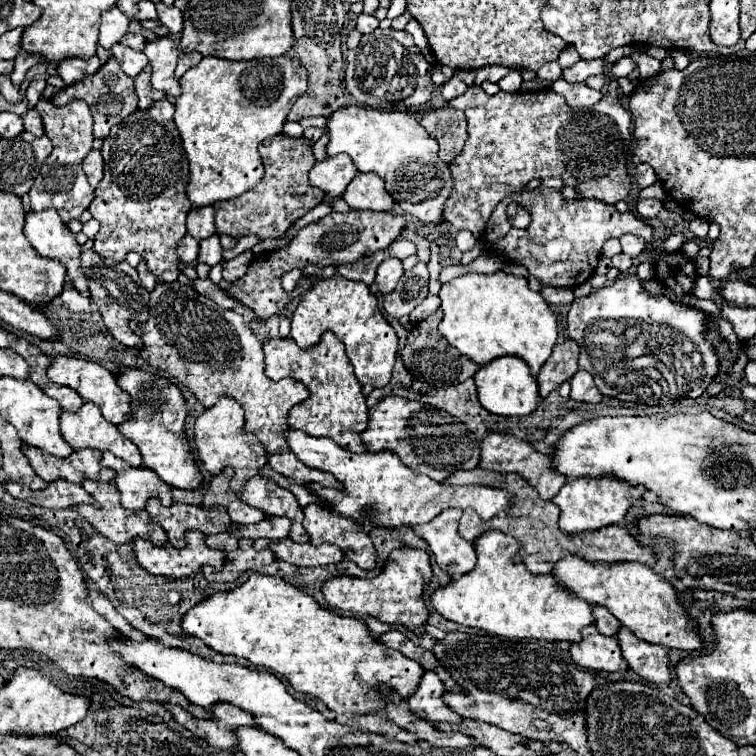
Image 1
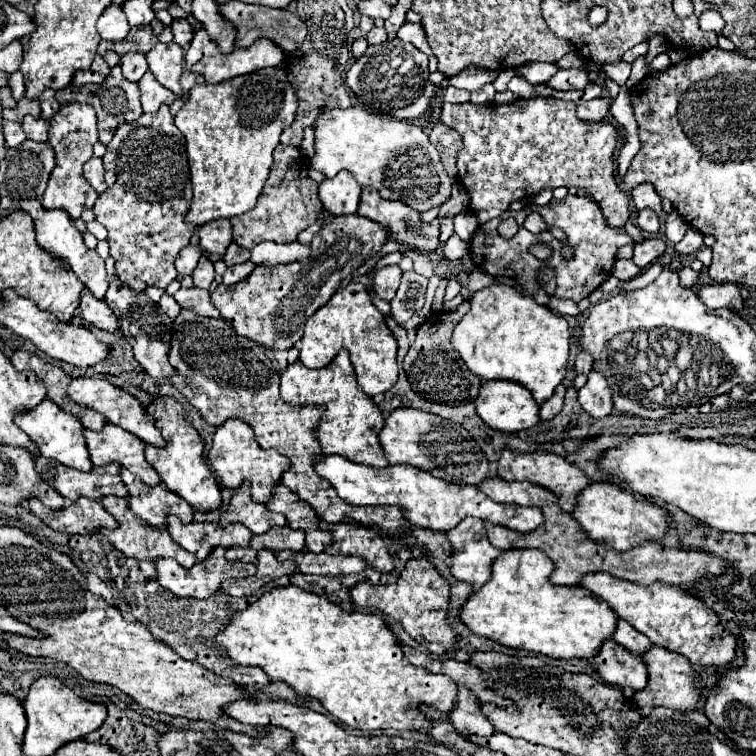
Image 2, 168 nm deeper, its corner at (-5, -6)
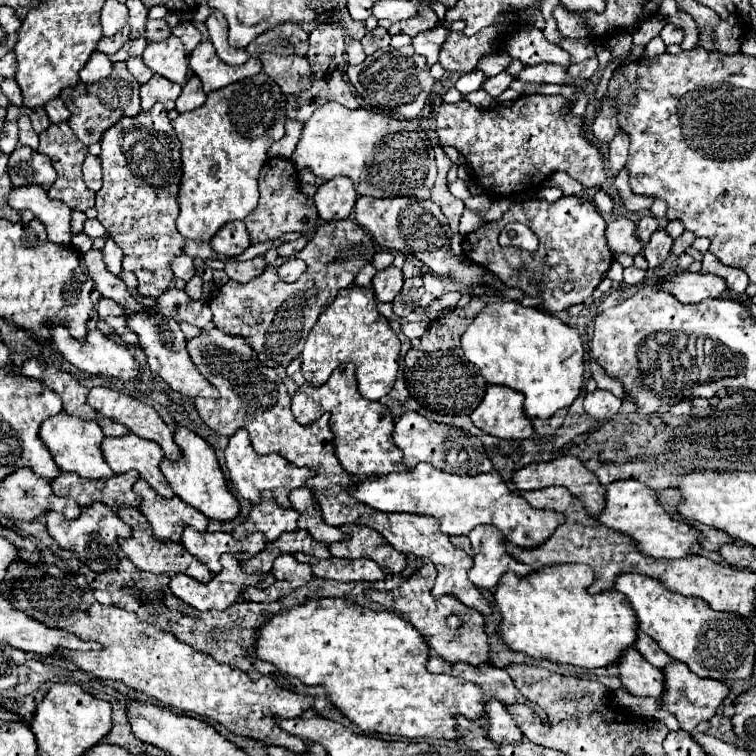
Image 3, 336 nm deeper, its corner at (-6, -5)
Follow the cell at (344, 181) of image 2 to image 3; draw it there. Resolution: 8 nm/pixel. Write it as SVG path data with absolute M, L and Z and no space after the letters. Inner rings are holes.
M337 176L337 178L321 184L317 188L317 194L313 200L315 200L315 208L319 212L319 218L323 218L325 222L331 222L331 220L343 220L343 218L351 216L357 194L355 194L353 182L349 178Z

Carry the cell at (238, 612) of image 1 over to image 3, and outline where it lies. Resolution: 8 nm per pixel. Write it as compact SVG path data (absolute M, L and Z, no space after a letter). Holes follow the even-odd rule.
M321 598L321 600L309 600L297 608L291 610L283 610L279 612L275 618L271 618L265 626L259 628L259 640L257 640L257 656L261 660L267 660L271 664L275 664L281 672L299 678L303 684L307 686L323 686L329 692L329 700L349 718L353 720L361 730L369 730L369 732L377 732L377 734L393 734L393 736L403 736L403 738L441 738L441 740L459 740L461 734L455 730L457 724L457 716L465 716L467 720L485 720L487 712L485 712L485 694L481 692L481 688L477 684L465 682L463 678L455 678L455 676L445 676L445 674L431 674L427 670L427 662L429 662L429 644L425 640L425 636L421 632L417 632L413 628L411 622L403 620L399 614L395 612L373 612L367 608L361 608L357 604L345 602L345 600L335 600L335 598Z

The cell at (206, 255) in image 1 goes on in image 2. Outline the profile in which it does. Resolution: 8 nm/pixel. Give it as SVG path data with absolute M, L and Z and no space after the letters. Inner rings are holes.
M202 257L202 259L198 261L198 267L194 269L192 277L194 277L194 285L196 285L196 287L208 289L210 283L214 281L214 265L212 265L212 261L210 261L208 257Z

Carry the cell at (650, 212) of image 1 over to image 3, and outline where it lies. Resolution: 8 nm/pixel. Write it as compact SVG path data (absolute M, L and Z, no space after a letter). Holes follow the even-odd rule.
M645 214L639 222L637 222L637 238L641 240L641 244L649 242L649 236L657 230L657 220L651 214Z

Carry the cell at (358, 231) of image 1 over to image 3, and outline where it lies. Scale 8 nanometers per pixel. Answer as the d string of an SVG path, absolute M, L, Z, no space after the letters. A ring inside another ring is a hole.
M325 222L323 226L319 226L309 244L295 254L307 264L305 274L301 274L297 282L281 282L277 276L277 266L267 266L263 276L253 278L247 284L239 284L233 280L223 284L217 296L209 300L215 328L229 336L245 338L257 354L263 352L285 368L301 354L303 344L323 308L327 308L335 300L341 288L353 284L355 276L371 260L373 254L373 240L357 222Z

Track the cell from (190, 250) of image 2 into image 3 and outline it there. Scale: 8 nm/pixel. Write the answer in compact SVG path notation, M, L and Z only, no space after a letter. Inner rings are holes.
M181 254L171 262L171 270L175 274L175 278L181 278L183 282L189 282L195 276L195 266L193 266L193 258Z

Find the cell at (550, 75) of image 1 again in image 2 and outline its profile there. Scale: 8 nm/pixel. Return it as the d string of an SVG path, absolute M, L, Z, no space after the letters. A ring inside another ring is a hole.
M528 63L528 65L520 67L522 77L530 83L546 83L556 71L558 71L558 67L552 63Z

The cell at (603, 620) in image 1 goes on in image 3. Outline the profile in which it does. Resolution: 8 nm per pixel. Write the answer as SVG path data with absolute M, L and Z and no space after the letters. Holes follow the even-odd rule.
M639 632L639 636L637 636L637 642L635 642L635 648L643 654L643 658L649 662L649 664L653 664L655 668L667 668L671 662L673 662L673 658L671 656L667 656L661 648L659 648L659 644L653 640L653 638L649 638L647 634L641 634Z

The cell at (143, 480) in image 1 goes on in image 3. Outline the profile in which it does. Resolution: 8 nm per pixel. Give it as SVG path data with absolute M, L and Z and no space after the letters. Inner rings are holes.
M139 480L133 486L133 492L141 496L143 502L141 502L139 510L149 520L153 534L161 540L181 542L181 534L183 534L185 526L191 526L199 532L205 532L209 526L209 520L199 510L185 504L177 496L171 500L159 496L145 480Z

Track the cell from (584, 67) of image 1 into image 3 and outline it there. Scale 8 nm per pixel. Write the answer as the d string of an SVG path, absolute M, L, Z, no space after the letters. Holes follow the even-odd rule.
M537 64L537 66L525 66L525 70L521 70L517 80L537 82L537 84L565 84L569 80L569 76L563 66Z

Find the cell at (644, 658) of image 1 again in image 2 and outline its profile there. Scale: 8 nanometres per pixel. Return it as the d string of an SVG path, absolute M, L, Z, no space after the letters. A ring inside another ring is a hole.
M656 645L648 649L648 655L640 655L640 657L642 657L646 669L648 669L648 685L646 685L642 691L636 691L632 701L634 701L634 707L636 707L642 715L648 715L654 705L672 707L672 709L678 709L678 711L694 709L694 707L696 707L700 689L694 685L696 671L694 671L692 665L688 663L688 659L684 659L682 655L672 653L672 651L668 651L668 649L656 647Z

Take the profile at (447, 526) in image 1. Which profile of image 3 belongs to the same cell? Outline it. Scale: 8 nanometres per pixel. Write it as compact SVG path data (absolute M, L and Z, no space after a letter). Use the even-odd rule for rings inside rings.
M477 526L469 532L473 544L473 568L469 570L469 580L477 588L495 590L505 572L513 572L519 578L527 578L535 570L531 566L515 560L505 546L505 536L495 526Z

